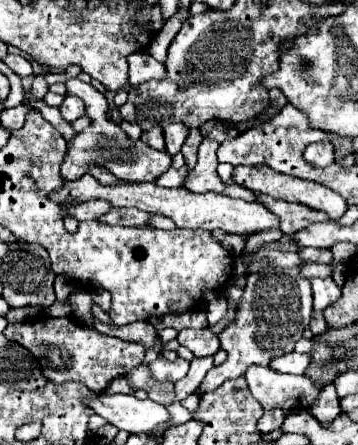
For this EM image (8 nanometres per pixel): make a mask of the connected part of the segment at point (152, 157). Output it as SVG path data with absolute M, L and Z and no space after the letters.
M68 78L64 82L64 86L66 86L68 94L80 94L80 98L86 104L86 114L92 120L90 128L78 132L78 136L68 144L68 152L66 152L62 170L60 170L64 180L78 180L86 172L88 164L100 164L100 166L108 168L114 176L130 180L130 182L152 182L154 178L158 178L160 174L164 174L170 168L172 156L168 152L152 150L142 140L140 142L132 142L122 132L120 126L116 126L112 120L106 118L106 110L108 110L106 98L104 98L102 92L94 90L92 84L86 84L86 82L78 80L78 78Z

